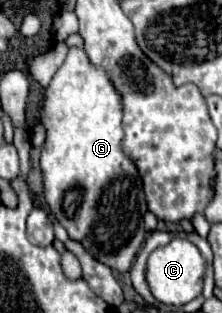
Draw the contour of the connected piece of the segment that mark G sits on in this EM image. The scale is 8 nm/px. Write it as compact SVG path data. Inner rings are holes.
M70 47L62 67L56 71L52 83L46 89L46 143L40 157L44 195L54 217L68 231L68 235L80 241L98 261L118 269L120 273L130 269L136 253L140 251L140 245L144 243L144 213L148 209L140 171L130 155L122 149L122 115L122 97L114 89L110 73L104 67L92 65L82 47Z

